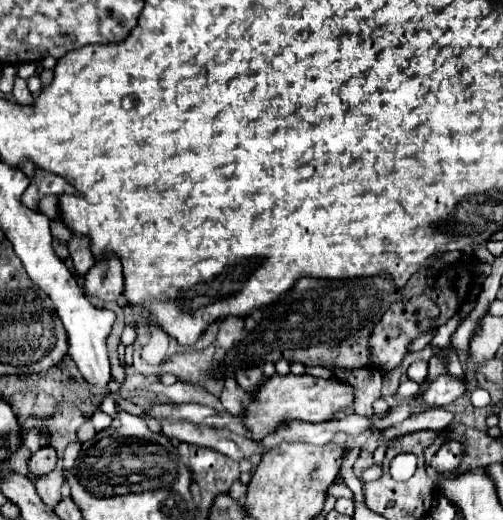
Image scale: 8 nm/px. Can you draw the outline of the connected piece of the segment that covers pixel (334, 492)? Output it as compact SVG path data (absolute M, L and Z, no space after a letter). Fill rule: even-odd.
M344 483L333 484L327 491L327 497L334 496L336 499L339 498L349 498L353 499L353 493Z

